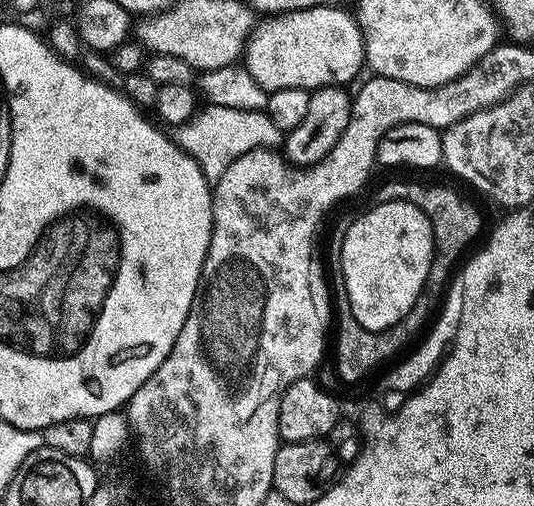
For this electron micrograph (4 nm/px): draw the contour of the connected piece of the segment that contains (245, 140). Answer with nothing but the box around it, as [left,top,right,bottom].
[173,105,285,184]

